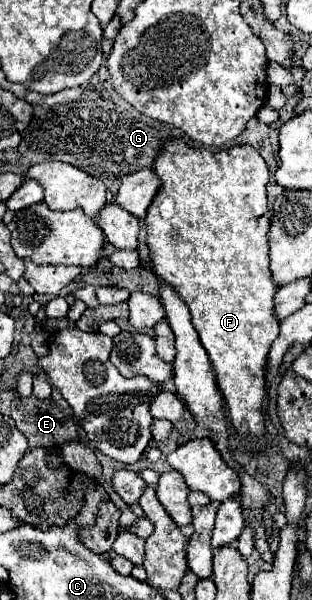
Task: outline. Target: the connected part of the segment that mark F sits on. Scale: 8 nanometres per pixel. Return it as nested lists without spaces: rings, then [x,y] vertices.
[[[170,140],[164,144],[160,158],[156,158],[154,166],[156,174],[162,180],[162,190],[156,194],[154,202],[148,208],[146,214],[146,224],[148,224],[148,246],[150,246],[150,256],[152,256],[152,268],[154,274],[160,276],[164,282],[170,282],[176,292],[184,298],[184,302],[190,308],[192,314],[192,324],[196,332],[200,334],[200,342],[206,348],[212,368],[216,372],[216,382],[218,388],[226,400],[228,416],[232,422],[232,428],[244,438],[244,436],[254,436],[254,438],[264,438],[266,436],[266,424],[264,424],[264,400],[268,396],[268,382],[266,382],[266,364],[268,364],[268,354],[272,348],[272,342],[278,338],[278,326],[280,320],[274,314],[274,294],[278,290],[278,284],[272,278],[270,272],[270,212],[266,204],[266,184],[268,184],[268,166],[260,158],[260,154],[252,146],[234,146],[230,150],[220,150],[220,152],[210,152],[210,150],[198,150],[188,144],[178,144],[178,140]]]

